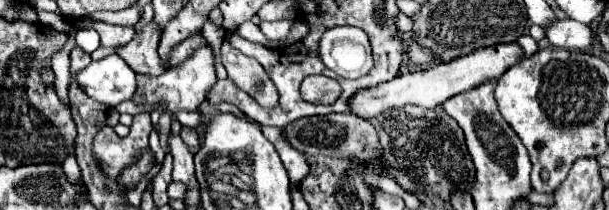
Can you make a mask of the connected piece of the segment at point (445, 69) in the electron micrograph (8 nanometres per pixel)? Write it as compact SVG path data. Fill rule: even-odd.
M515 42L493 46L493 48L481 48L481 50L475 50L475 52L467 54L467 56L459 56L459 58L447 62L447 64L437 64L433 68L419 70L419 72L399 74L389 82L377 84L373 88L359 90L359 92L355 92L353 98L349 98L349 112L357 114L359 118L369 120L369 118L385 114L387 110L401 108L401 106L407 106L407 104L415 104L415 106L421 106L421 108L435 108L455 94L471 90L485 80L499 78L507 68L517 64L517 60L521 60L521 58L523 58L523 52Z

